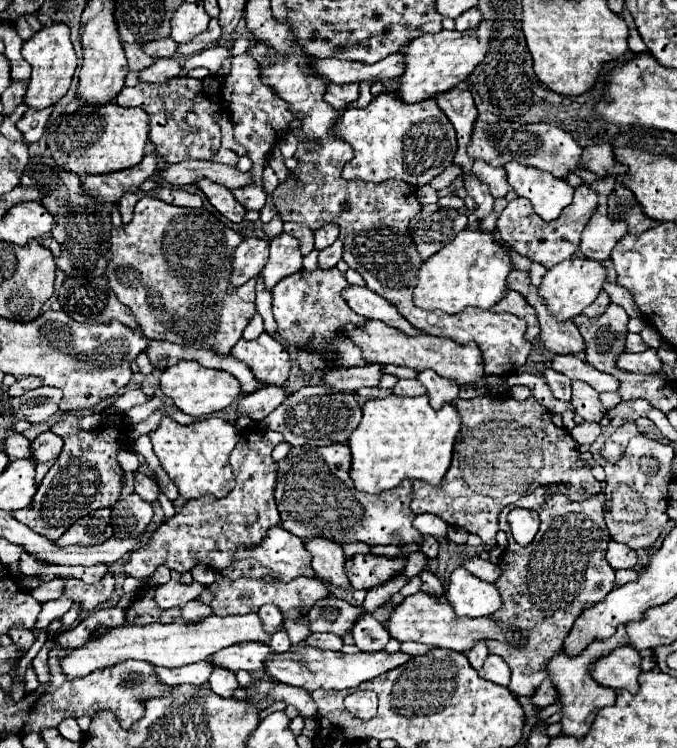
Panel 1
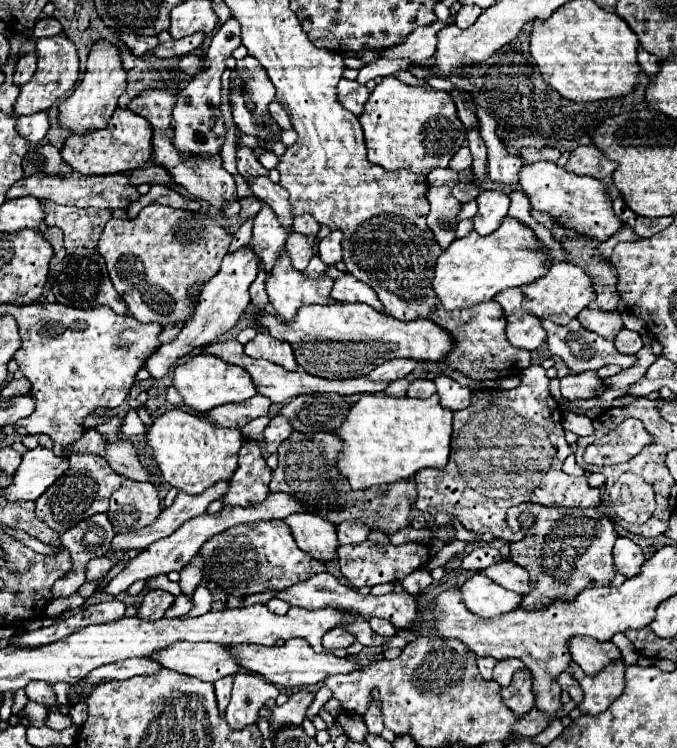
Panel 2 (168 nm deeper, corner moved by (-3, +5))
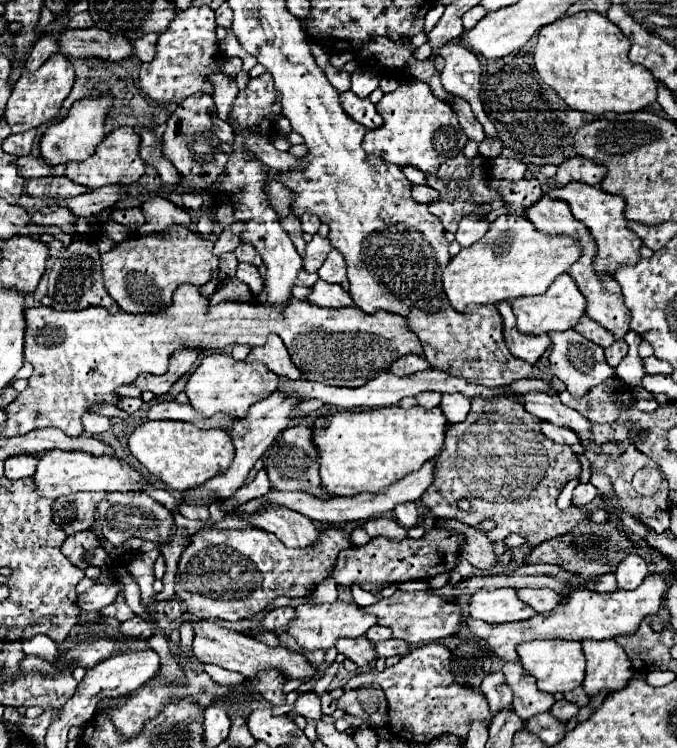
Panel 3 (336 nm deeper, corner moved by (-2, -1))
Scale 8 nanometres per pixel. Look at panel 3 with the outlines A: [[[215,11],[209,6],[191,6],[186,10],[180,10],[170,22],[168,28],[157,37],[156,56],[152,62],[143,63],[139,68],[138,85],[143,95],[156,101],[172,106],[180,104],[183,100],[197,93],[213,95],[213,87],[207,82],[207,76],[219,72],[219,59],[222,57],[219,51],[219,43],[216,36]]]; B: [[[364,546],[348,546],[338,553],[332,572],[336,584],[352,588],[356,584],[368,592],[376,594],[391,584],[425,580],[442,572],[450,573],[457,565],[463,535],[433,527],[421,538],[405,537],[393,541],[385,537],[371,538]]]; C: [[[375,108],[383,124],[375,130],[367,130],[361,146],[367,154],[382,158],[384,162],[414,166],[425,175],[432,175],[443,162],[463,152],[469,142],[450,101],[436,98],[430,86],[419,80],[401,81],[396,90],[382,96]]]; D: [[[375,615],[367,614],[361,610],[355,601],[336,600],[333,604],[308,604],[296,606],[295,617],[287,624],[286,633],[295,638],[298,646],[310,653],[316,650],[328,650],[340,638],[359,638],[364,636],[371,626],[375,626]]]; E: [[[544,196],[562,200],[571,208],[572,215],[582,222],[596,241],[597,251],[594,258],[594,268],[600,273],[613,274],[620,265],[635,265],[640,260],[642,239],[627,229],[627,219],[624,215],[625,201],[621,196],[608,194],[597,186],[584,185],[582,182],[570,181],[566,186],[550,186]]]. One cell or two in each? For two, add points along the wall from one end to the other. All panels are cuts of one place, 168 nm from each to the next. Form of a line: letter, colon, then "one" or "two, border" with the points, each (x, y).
A: one
B: one
C: one
D: one
E: one

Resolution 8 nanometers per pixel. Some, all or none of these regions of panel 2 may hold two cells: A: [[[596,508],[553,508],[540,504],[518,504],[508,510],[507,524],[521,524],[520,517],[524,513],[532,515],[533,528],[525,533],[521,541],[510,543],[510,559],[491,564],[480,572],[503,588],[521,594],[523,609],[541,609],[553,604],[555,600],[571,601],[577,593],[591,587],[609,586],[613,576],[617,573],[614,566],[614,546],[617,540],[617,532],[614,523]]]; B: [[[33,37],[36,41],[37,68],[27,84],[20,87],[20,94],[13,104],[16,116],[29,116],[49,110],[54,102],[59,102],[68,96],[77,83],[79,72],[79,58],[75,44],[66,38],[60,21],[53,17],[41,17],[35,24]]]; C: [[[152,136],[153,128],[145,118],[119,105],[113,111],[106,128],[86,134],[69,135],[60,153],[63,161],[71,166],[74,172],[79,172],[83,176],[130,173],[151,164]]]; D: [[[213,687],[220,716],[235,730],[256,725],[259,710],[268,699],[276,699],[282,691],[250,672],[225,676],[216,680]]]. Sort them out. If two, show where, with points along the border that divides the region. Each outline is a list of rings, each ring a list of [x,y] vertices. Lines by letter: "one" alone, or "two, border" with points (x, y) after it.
A: two, border (510, 559), (526, 571), (531, 582), (531, 590), (523, 596)
B: two, border (63, 34), (60, 33), (49, 37), (43, 36), (35, 40)
C: one
D: two, border (234, 676), (230, 696), (224, 716)

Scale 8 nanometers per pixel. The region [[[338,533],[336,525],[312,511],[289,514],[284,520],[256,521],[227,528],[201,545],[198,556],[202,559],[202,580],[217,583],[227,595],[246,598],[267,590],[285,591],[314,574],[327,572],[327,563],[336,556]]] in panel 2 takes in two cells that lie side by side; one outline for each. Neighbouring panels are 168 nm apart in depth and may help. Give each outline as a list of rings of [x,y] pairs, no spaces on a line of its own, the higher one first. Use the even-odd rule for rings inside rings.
[[[312,511],[289,514],[284,519],[300,550],[311,554],[320,562],[335,558],[338,542],[336,525]]]
[[[279,519],[227,528],[205,541],[198,556],[202,559],[202,580],[213,580],[225,594],[242,599],[267,590],[285,591],[314,574],[327,572],[327,563],[300,550],[285,521]]]

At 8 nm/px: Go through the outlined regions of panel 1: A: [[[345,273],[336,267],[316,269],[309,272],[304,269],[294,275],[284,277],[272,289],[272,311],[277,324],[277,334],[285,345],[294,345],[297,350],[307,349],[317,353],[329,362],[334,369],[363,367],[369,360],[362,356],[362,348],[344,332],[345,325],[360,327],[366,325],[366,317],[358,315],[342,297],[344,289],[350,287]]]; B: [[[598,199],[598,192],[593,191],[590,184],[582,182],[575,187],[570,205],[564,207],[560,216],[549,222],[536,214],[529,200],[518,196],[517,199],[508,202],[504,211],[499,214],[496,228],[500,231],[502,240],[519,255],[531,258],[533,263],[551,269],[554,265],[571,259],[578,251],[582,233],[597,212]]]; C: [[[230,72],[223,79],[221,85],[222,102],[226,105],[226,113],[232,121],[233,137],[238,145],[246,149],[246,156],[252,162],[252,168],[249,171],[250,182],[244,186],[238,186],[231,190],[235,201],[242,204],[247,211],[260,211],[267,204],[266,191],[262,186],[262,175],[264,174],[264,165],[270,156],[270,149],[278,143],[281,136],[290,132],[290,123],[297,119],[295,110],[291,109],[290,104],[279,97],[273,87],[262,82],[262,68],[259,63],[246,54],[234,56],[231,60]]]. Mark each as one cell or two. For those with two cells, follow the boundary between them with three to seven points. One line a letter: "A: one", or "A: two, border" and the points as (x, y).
A: one
B: one
C: one

